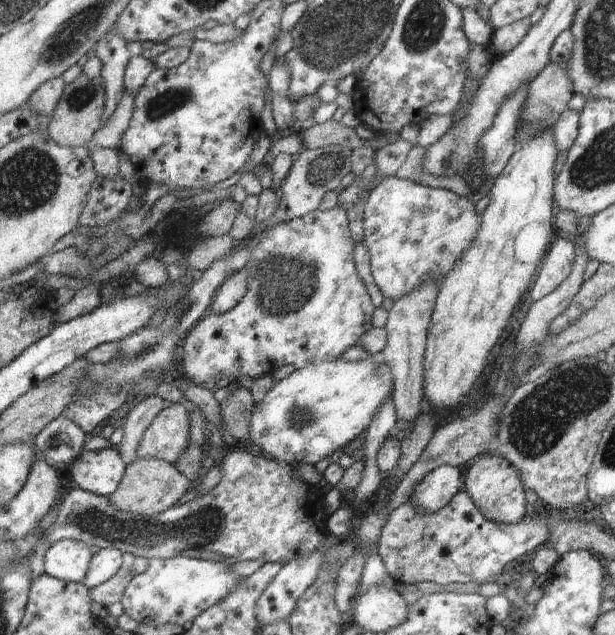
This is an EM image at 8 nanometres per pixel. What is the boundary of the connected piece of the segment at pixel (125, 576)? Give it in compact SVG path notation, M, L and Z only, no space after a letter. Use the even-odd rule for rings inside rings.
M124 554L119 571L106 582L90 589L90 596L94 604L101 604L107 608L111 604L120 601L124 589L127 587L129 581L133 579L132 567L134 561L134 555Z

